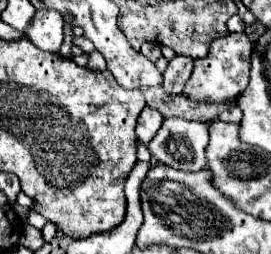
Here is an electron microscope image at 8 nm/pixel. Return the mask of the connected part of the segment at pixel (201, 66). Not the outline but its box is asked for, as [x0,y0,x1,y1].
[184,33,252,101]

